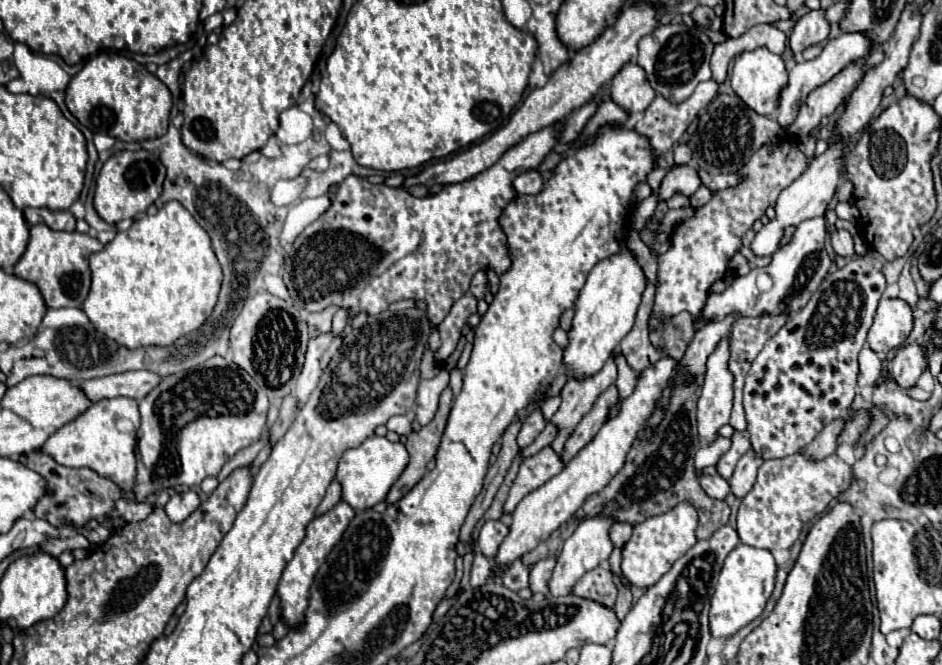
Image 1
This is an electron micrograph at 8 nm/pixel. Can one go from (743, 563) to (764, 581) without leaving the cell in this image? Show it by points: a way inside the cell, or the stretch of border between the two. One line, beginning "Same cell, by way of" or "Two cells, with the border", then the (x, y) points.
Same cell, by way of (769, 579)

